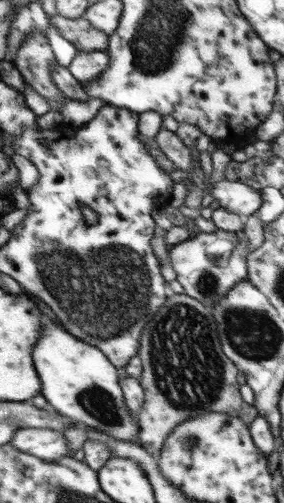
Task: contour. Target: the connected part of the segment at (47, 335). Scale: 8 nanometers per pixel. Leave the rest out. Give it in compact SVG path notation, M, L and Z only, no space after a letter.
M48 325L48 329L42 331L41 339L40 345L36 345L36 365L40 365L40 377L44 377L42 395L49 407L114 439L138 442L141 431L138 419L125 404L119 368L107 354L56 325Z

